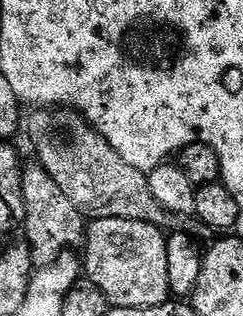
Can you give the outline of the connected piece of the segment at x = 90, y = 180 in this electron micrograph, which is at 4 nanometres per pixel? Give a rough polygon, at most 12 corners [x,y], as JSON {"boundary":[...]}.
{"boundary":[[28,106],[37,163],[89,221],[126,218],[198,242],[147,173],[73,109]]}

